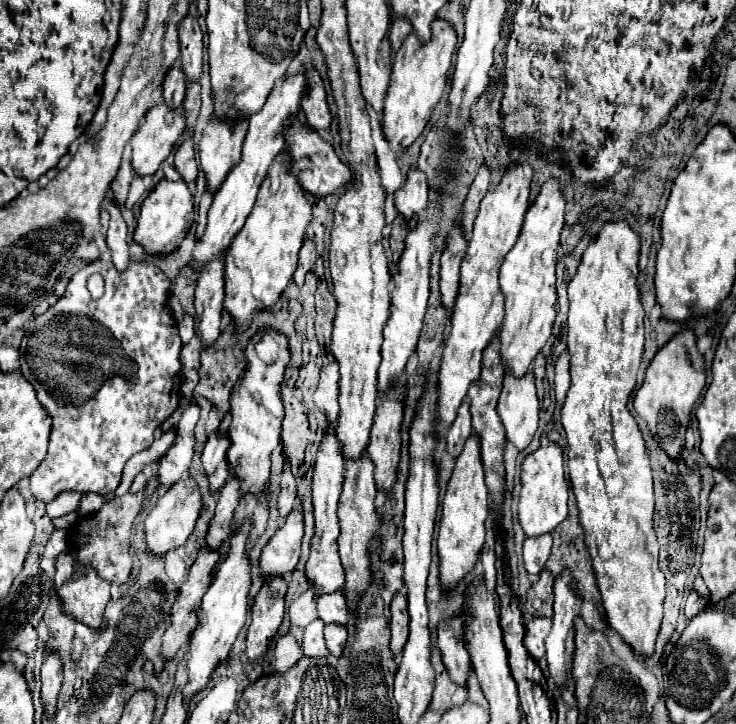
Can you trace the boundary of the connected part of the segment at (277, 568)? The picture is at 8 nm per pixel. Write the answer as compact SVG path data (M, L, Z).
M298 503L260 555L260 567L264 575L286 575L288 571L294 571L300 559L302 537L304 513L302 503Z

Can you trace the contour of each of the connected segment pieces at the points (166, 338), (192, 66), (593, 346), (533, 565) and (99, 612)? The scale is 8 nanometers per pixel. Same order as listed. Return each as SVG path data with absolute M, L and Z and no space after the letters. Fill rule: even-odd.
M96 259L96 261L88 263L86 267L82 267L78 273L74 273L68 287L66 287L66 293L58 299L58 303L52 305L44 315L36 317L34 323L26 329L22 345L20 345L20 371L32 383L32 387L38 393L38 401L42 403L42 407L52 417L52 433L50 433L48 455L38 465L38 469L30 475L30 491L32 491L32 495L36 499L40 499L44 503L50 503L52 499L56 499L64 491L84 491L84 493L98 493L98 495L112 493L120 485L124 463L134 453L140 453L144 449L148 449L152 445L152 441L154 441L154 431L158 427L162 427L162 423L178 409L178 405L180 405L180 387L182 387L182 365L180 365L182 341L180 341L180 335L178 335L178 325L176 325L176 321L172 317L172 311L170 311L170 305L168 305L168 297L170 297L170 279L154 263L138 261L138 263L132 263L126 271L118 271L112 261ZM92 273L102 273L102 277L106 281L106 291L98 299L94 299L90 295L88 287L86 287L86 281L88 281L88 277Z
M188 15L180 23L180 65L186 73L186 81L198 81L202 71L202 29L198 19Z
M606 221L590 239L580 267L568 283L568 351L570 351L570 389L560 411L568 439L568 473L580 509L580 523L586 533L586 545L598 579L598 589L610 627L636 653L652 655L654 641L662 621L664 573L658 569L658 541L652 529L654 491L652 469L644 449L642 433L628 411L630 393L636 387L636 375L644 353L644 307L638 291L638 255L640 235L624 221Z
M540 535L540 537L526 537L524 539L524 565L528 575L538 575L552 551L552 535Z
M62 553L56 561L56 577L54 577L54 587L58 593L58 601L62 605L62 611L72 617L74 621L80 621L88 625L90 629L100 629L102 619L104 619L104 609L110 603L110 583L94 575L94 571L78 571L72 567L72 557Z

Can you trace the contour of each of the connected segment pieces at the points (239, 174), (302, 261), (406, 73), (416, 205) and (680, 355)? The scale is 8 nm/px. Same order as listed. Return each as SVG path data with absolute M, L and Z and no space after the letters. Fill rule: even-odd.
M302 65L296 73L292 73L292 77L286 77L284 81L276 83L272 93L268 95L266 105L248 117L248 133L244 139L244 147L242 147L242 159L240 163L228 173L226 181L222 183L222 187L218 189L218 193L214 195L212 207L208 211L208 227L204 231L204 237L200 243L196 243L194 251L192 251L192 261L196 261L196 269L200 269L202 265L206 265L214 255L218 255L220 251L224 251L234 235L240 231L240 227L246 223L246 217L250 215L254 203L256 203L256 195L260 191L260 183L264 181L264 175L268 175L268 167L272 163L272 159L284 149L286 141L284 141L284 131L288 129L290 119L298 117L302 113L302 97L304 97L304 89L308 87L308 79L306 79L306 67Z
M310 239L304 241L302 249L300 249L300 257L298 257L298 269L294 273L294 281L298 287L302 287L304 283L304 275L314 267L316 263L316 243L312 243Z
M394 19L392 21L390 43L392 43L394 51L398 51L398 49L400 51L396 53L394 63L392 63L390 87L388 87L388 93L384 99L382 131L394 149L402 149L402 147L412 145L416 141L416 137L428 125L432 109L440 101L440 97L448 85L448 71L452 67L452 55L456 51L456 43L458 43L456 31L446 19L434 19L432 39L428 43L420 43L420 39L416 39L414 31L412 33L410 31L412 31L412 27L408 27L408 19Z
M412 169L408 173L406 185L394 193L396 209L406 217L412 219L414 215L420 215L428 207L428 181L426 175L420 169Z
M682 331L674 335L652 359L642 387L636 391L634 409L646 421L652 437L666 451L672 461L680 459L684 449L684 435L690 423L690 413L702 395L706 385L704 357L696 349L696 337L692 331Z

